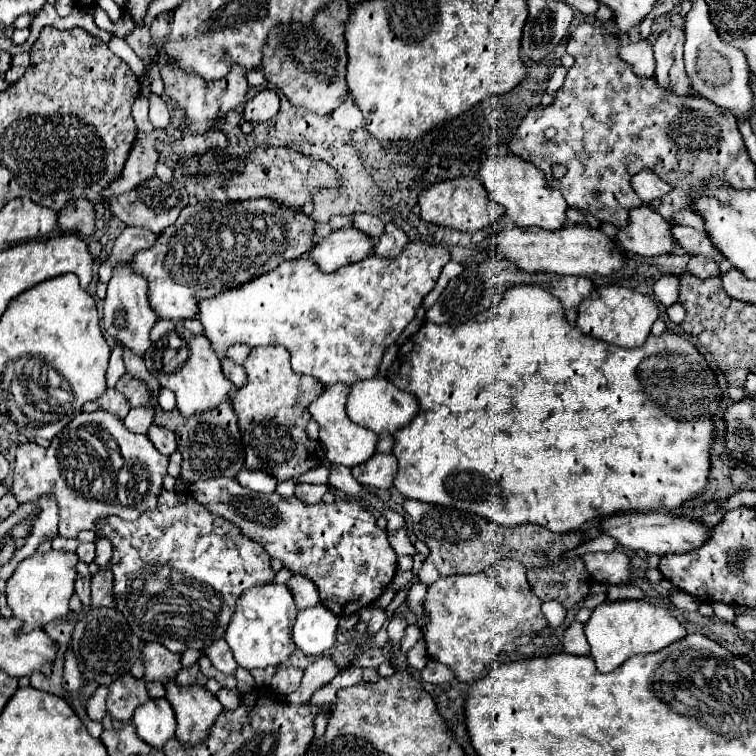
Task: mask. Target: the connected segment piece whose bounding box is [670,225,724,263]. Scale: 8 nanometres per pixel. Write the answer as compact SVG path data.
M674 225L670 233L672 233L674 241L682 249L686 249L686 253L690 253L690 255L704 255L704 257L714 259L716 263L722 263L724 261L724 257L714 249L714 245L710 243L710 239L702 231L696 231L692 227Z

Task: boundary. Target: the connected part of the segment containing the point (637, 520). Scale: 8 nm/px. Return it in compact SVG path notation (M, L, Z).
M626 513L626 515L612 515L602 521L602 533L614 537L622 547L632 551L648 551L654 555L668 555L668 553L686 553L692 549L702 547L702 543L710 537L710 529L702 525L700 519L686 519L686 517L672 517L664 513Z

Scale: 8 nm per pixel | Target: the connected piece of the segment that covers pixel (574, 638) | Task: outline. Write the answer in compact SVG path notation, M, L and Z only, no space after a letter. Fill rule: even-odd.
M574 621L566 631L564 631L564 639L562 639L564 651L572 653L572 655L588 655L588 641L584 637L584 629L582 623Z

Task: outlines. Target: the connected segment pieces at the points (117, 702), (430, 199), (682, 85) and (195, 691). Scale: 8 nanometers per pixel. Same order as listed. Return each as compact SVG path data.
M130 673L110 683L108 689L110 693L106 699L106 711L112 719L118 719L118 721L130 721L134 715L134 709L150 699L144 687L144 679L134 679Z
M458 177L458 179L450 179L434 187L428 187L426 191L420 193L418 207L420 207L420 217L424 221L430 221L442 227L452 227L464 233L472 233L482 227L488 227L504 215L504 209L486 195L482 181L476 177Z
M672 27L654 41L654 57L656 57L656 83L666 89L674 91L676 95L698 95L690 87L690 77L684 69L684 29Z
M174 679L170 683L164 683L164 689L166 699L176 713L178 741L186 747L204 741L206 733L222 711L216 695L210 693L204 685L178 685Z

